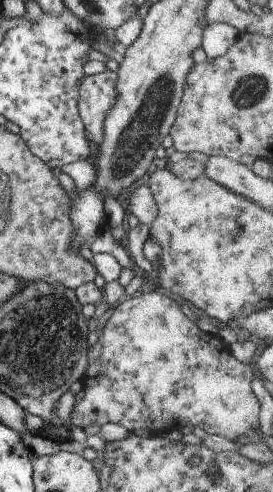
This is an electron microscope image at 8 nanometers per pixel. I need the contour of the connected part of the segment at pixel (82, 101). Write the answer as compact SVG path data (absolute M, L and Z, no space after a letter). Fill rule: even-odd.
M105 69L94 75L84 76L79 86L77 110L88 138L96 147L102 142L104 116L116 100L117 74Z

